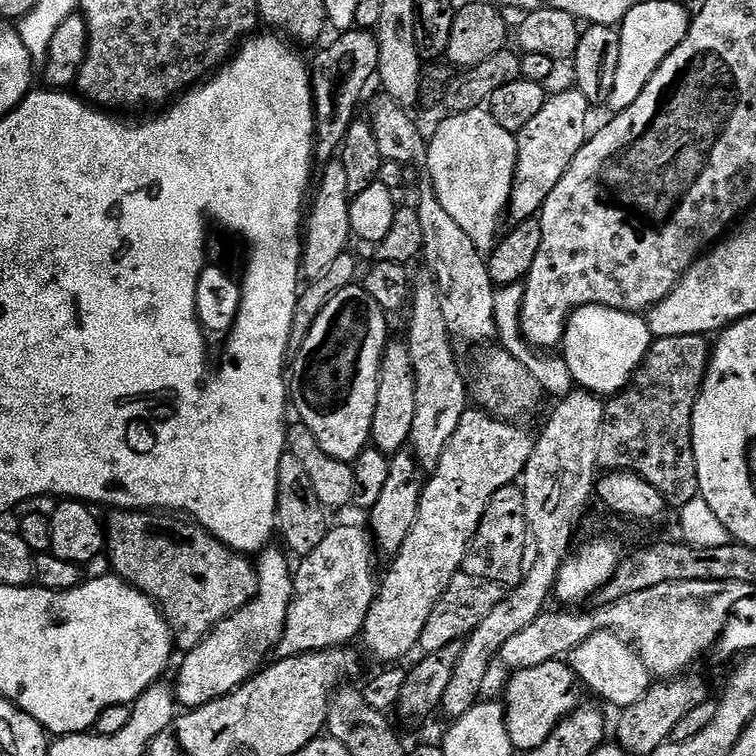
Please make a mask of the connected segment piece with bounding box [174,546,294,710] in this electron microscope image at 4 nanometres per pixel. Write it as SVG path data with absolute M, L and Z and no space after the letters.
M269 546L259 553L255 561L258 574L255 598L233 616L218 622L202 643L183 653L184 661L174 683L176 703L181 709L201 708L235 692L269 663L276 645L284 637L286 614L292 601L294 568L291 563L288 565L288 560L289 553L280 546Z

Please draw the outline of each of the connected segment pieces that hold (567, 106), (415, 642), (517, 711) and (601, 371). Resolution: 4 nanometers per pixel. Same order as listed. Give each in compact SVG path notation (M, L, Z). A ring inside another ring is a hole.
M569 86L565 92L553 91L542 110L538 110L537 116L527 126L522 126L520 132L515 133L516 173L506 213L512 224L539 217L546 198L550 198L550 190L562 182L562 174L570 170L570 162L574 162L578 150L582 150L588 140L588 111L588 99L580 93L579 88Z
M469 410L462 414L462 422L458 422L458 430L454 430L454 438L446 442L446 450L442 450L442 458L438 466L427 477L424 493L418 506L418 522L410 534L406 534L406 542L402 542L402 550L391 557L388 573L383 573L382 583L377 587L376 597L370 606L370 614L366 614L366 622L362 633L363 651L381 660L381 665L392 666L403 656L417 651L422 630L426 630L426 622L430 622L430 614L434 606L442 598L446 586L461 571L468 547L476 537L478 526L486 514L486 506L490 506L490 498L498 494L498 490L515 485L524 475L526 462L530 462L530 454L536 441L533 433L528 433L524 426L507 420L497 420L483 410Z
M563 659L542 662L542 666L518 668L509 676L512 677L502 697L506 730L510 734L513 749L517 753L526 754L542 746L553 730L578 707L582 700L581 689L575 672Z
M587 304L576 308L572 312L572 317L568 319L568 325L564 328L562 355L572 375L573 385L577 389L593 392L595 396L601 398L611 398L621 392L632 380L632 375L640 369L640 364L646 358L653 339L653 334L648 329L647 319L643 315L597 304Z

